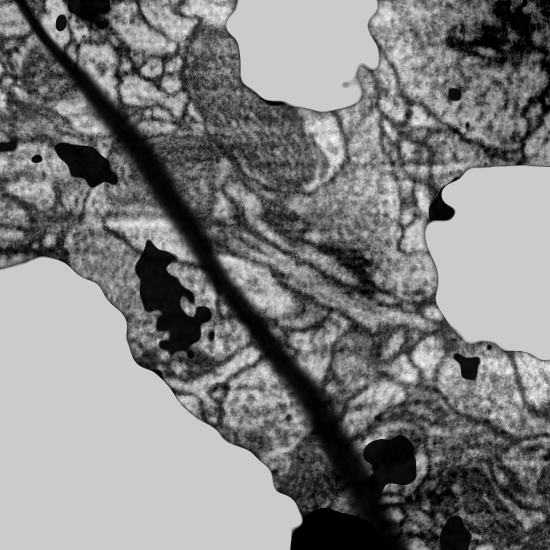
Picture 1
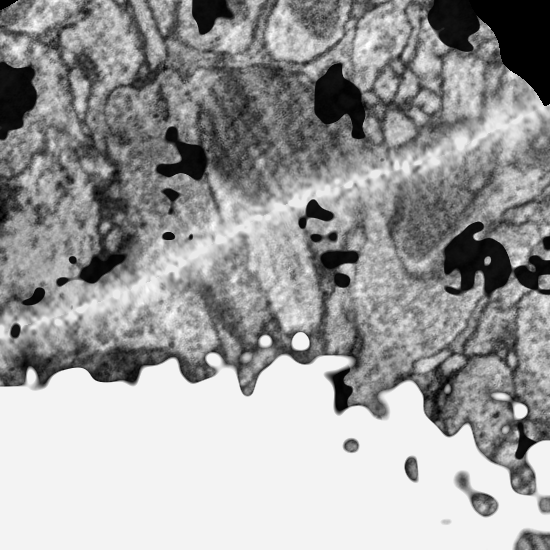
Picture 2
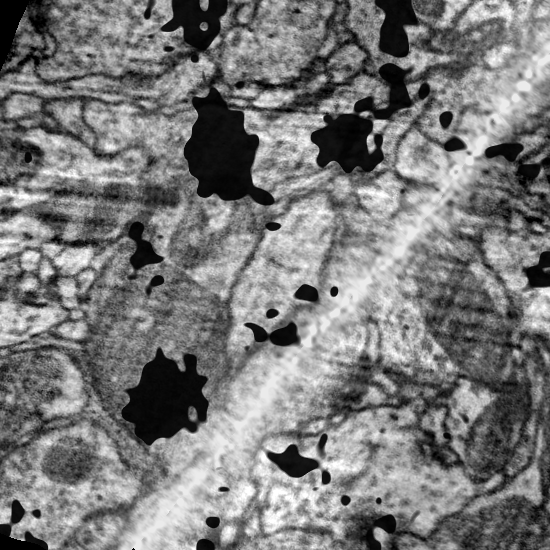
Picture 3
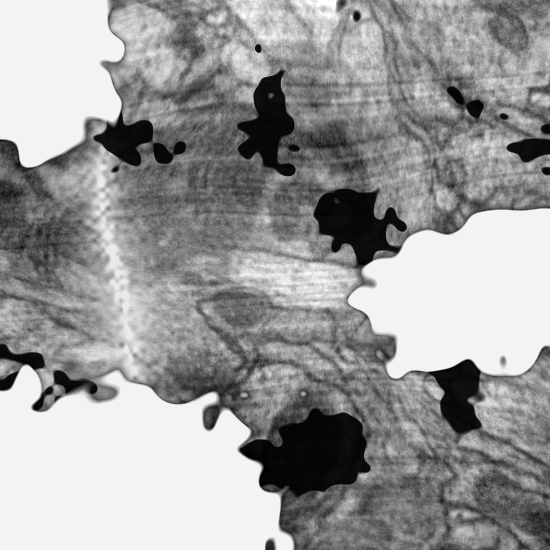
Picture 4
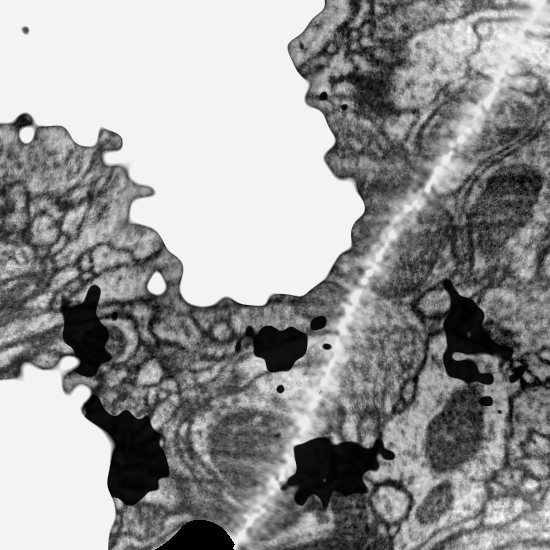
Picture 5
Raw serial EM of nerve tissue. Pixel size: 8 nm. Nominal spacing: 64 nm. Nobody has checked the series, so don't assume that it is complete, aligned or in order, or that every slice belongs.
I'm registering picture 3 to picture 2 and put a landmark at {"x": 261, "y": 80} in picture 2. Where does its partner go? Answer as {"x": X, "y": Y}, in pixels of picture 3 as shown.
{"x": 108, "y": 397}

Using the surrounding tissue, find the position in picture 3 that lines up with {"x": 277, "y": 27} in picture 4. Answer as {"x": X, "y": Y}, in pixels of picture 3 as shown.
{"x": 63, "y": 212}

